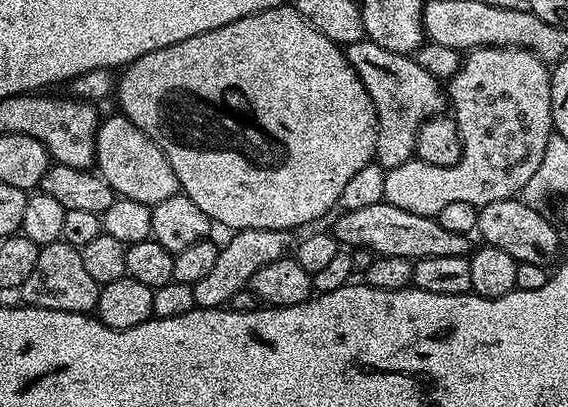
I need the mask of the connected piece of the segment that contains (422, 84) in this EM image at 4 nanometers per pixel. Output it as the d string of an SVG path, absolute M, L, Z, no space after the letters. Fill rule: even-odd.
M366 38L346 45L347 61L361 78L375 107L377 134L374 163L382 168L396 168L412 159L419 127L445 108L444 85L429 70L421 70L410 55L385 50Z

